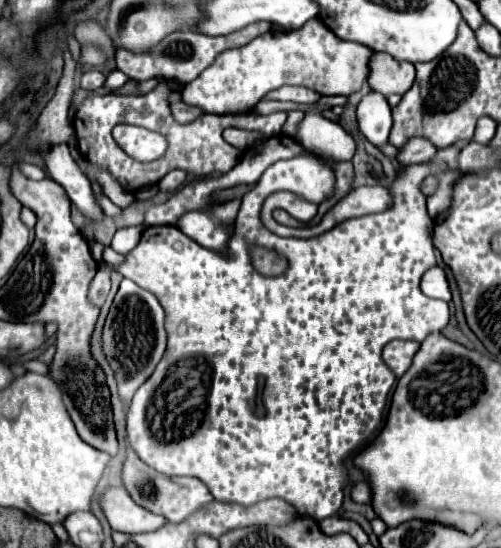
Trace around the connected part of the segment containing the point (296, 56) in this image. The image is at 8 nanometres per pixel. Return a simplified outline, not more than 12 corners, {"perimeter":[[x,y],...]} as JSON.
{"perimeter":[[319,18],[221,52],[185,104],[249,112],[285,84],[349,96],[371,48]]}

